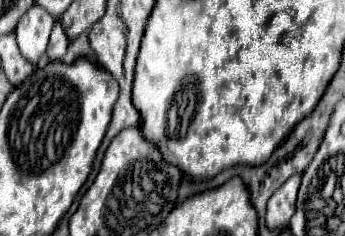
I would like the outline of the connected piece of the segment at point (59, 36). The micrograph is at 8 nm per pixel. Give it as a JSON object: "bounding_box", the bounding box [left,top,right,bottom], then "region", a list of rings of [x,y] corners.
{"bounding_box":[47,21,69,61],"region":[[[55,21],[55,27],[51,31],[51,39],[49,39],[49,47],[47,47],[47,57],[49,61],[55,59],[63,59],[63,55],[67,53],[69,47],[69,39],[61,27],[61,21]]]}

